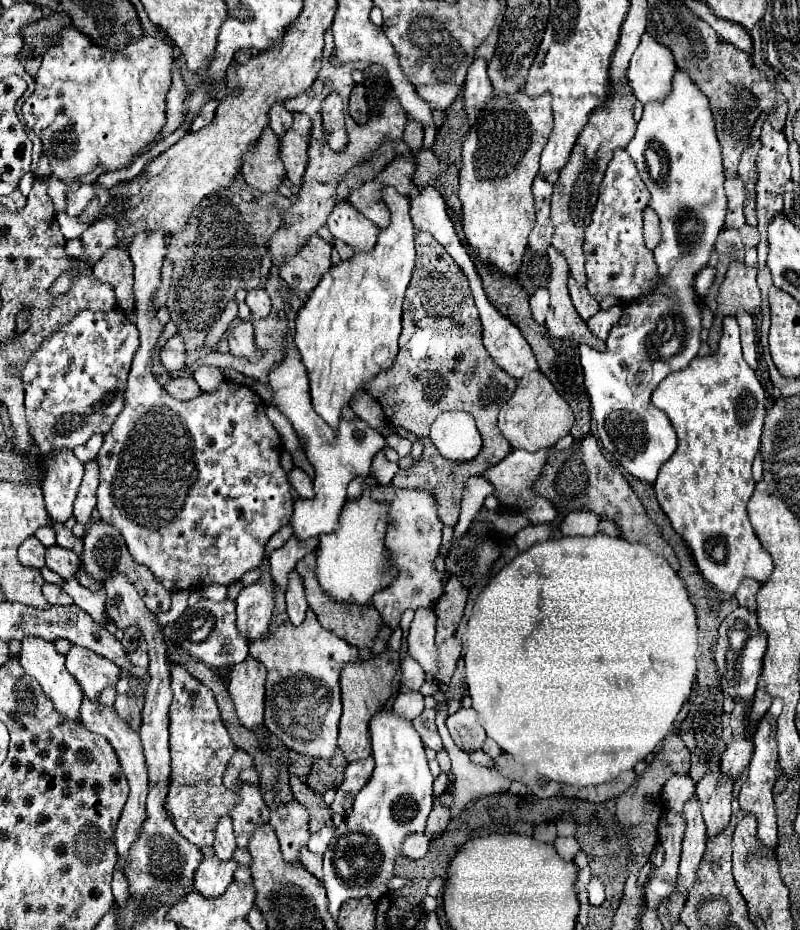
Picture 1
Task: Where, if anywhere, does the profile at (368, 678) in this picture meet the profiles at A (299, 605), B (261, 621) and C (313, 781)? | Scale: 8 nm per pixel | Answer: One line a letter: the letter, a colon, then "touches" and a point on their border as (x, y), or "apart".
A: apart
B: apart
C: touches (343, 754)

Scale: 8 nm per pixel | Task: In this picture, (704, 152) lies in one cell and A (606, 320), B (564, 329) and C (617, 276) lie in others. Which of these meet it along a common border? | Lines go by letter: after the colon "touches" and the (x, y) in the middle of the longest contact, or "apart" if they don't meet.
A: touches (616, 324)
B: touches (593, 347)
C: touches (639, 175)

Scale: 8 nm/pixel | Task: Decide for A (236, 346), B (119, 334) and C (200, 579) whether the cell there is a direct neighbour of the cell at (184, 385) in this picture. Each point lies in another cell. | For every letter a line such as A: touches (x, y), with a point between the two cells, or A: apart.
A: apart
B: apart
C: touches (180, 399)

